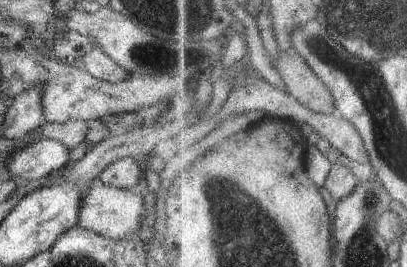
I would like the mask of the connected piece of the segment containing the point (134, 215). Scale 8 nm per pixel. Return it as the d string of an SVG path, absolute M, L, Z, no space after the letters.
M97 177L84 196L77 227L108 239L130 239L138 235L144 218L145 203L140 192L104 185Z

